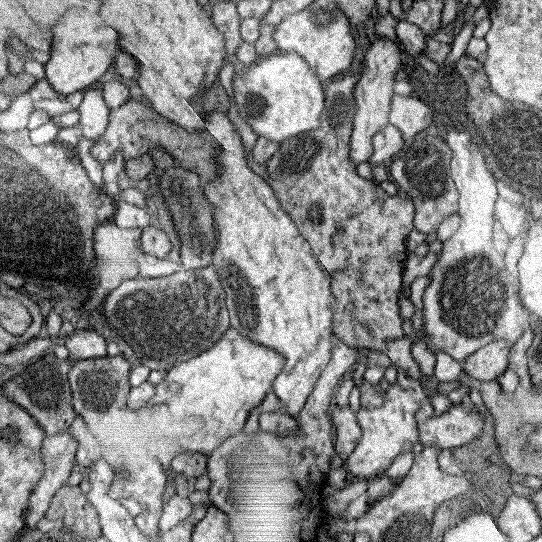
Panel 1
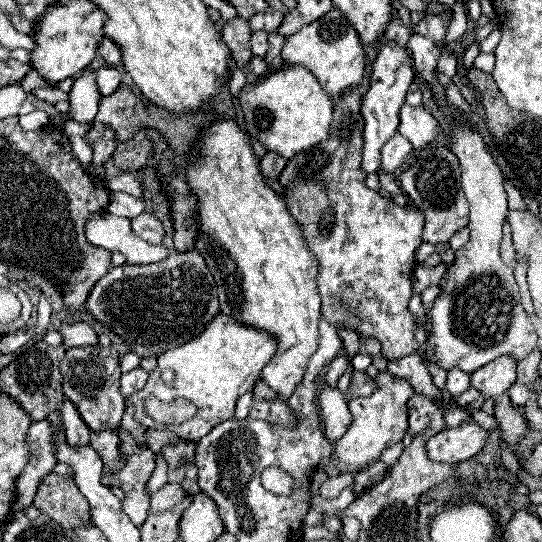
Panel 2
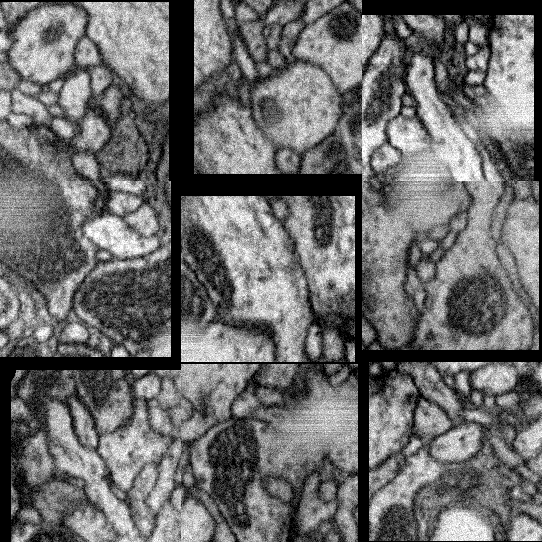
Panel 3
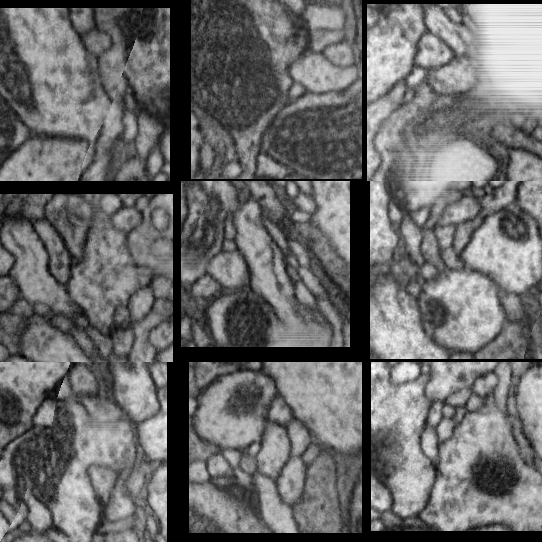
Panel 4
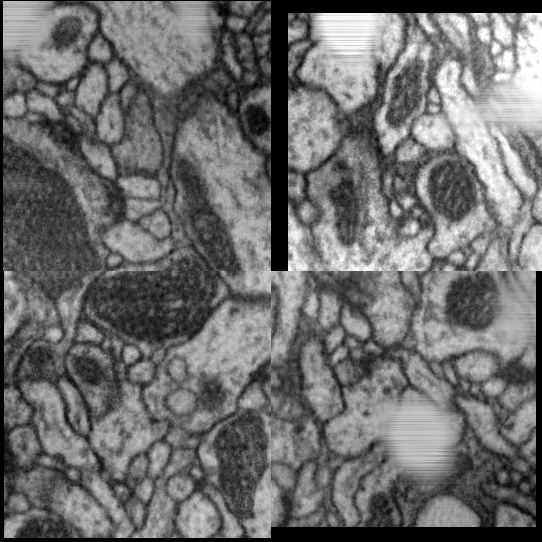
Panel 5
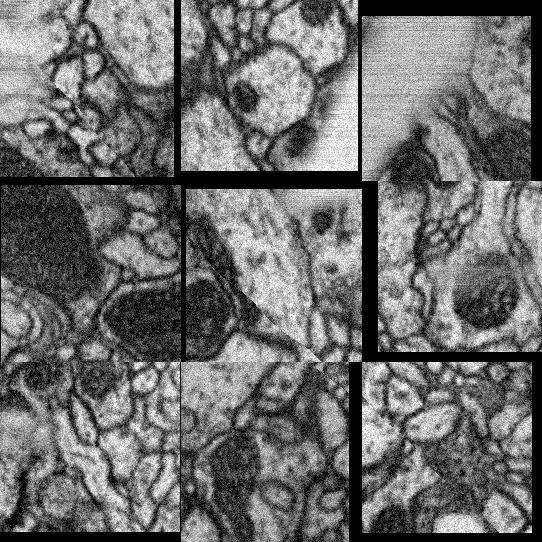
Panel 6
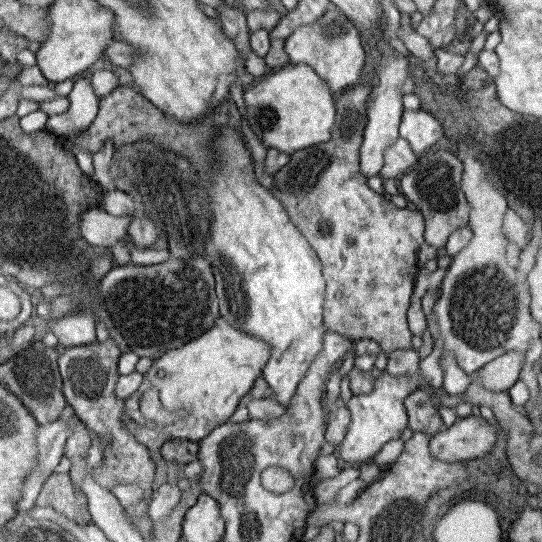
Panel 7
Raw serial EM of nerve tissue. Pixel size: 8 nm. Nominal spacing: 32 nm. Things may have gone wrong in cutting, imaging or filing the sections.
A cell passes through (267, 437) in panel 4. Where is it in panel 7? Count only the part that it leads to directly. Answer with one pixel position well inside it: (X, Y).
(84, 103)

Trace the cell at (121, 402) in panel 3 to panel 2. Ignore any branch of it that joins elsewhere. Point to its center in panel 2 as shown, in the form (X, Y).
(91, 376)

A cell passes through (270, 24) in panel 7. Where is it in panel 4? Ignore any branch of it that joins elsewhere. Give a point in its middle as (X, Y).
(457, 213)

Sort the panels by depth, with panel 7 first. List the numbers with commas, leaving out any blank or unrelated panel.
7, 1, 2, 6, 3, 5, 4

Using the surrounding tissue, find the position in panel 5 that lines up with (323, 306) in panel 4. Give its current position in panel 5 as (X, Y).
(527, 167)

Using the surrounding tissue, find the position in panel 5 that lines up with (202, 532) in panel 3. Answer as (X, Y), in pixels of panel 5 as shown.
(209, 526)

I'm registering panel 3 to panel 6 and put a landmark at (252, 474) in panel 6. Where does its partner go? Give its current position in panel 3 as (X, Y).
(250, 464)

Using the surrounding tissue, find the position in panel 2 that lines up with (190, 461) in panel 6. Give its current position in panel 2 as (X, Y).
(192, 449)

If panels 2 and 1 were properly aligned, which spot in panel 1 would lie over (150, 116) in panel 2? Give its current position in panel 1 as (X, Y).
(160, 129)

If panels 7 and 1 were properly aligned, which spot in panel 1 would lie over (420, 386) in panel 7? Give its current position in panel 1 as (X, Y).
(410, 373)

